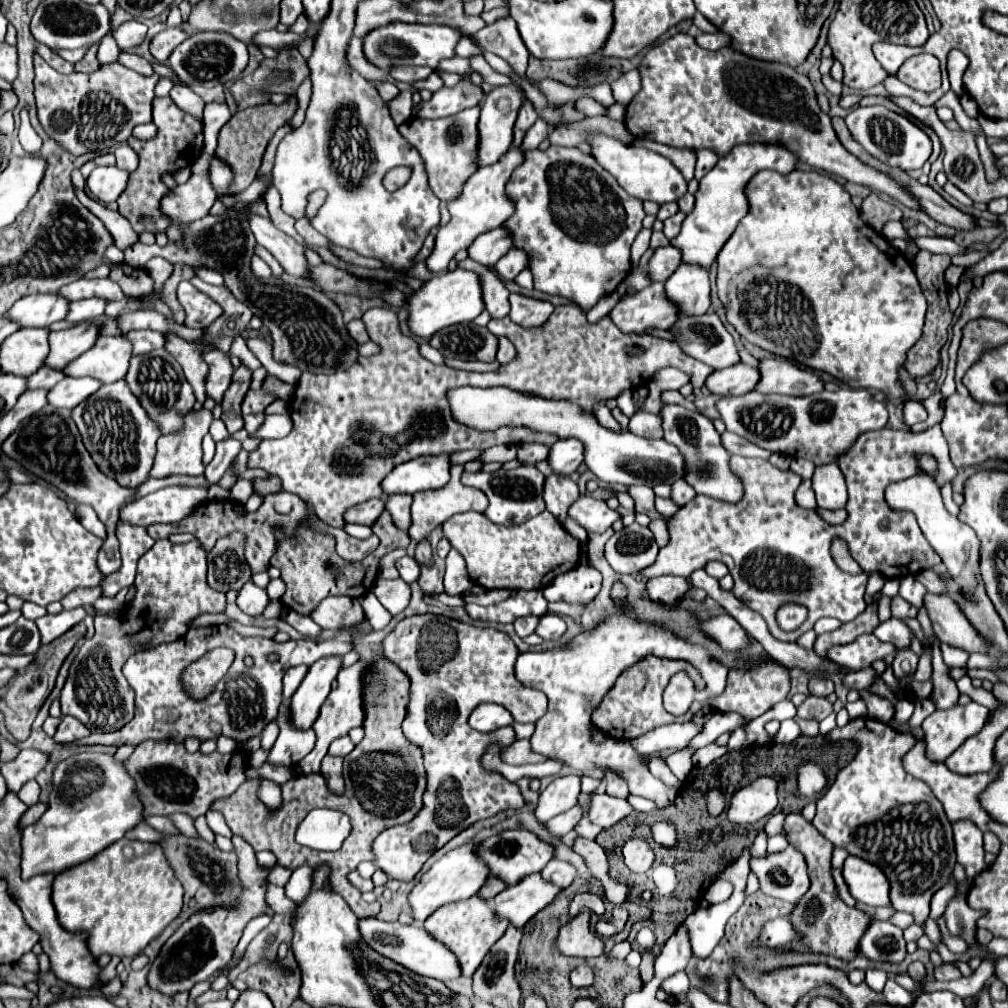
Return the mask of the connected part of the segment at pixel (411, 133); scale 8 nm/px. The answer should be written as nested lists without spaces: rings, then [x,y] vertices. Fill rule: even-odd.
[[[477,108],[477,114],[473,114],[471,110],[463,110],[459,114],[437,118],[437,120],[411,118],[399,126],[399,132],[409,140],[413,148],[419,150],[421,158],[425,160],[427,174],[429,174],[429,186],[441,202],[451,202],[459,198],[465,182],[479,168],[477,164],[477,150],[479,150],[477,122],[479,122],[479,108]]]

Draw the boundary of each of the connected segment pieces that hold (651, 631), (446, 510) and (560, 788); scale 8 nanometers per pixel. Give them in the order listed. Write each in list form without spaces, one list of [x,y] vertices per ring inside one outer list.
[[[625,610],[609,614],[603,624],[595,626],[595,632],[585,630],[565,646],[545,652],[519,654],[515,662],[515,676],[521,684],[537,688],[545,692],[549,698],[547,714],[537,720],[535,732],[531,736],[533,752],[549,760],[561,760],[561,764],[579,772],[607,768],[627,782],[631,794],[651,798],[657,802],[657,808],[665,808],[675,802],[679,790],[665,790],[661,782],[651,780],[651,772],[647,768],[643,754],[635,752],[635,748],[625,740],[611,740],[611,738],[607,738],[605,742],[591,740],[593,710],[599,706],[609,688],[613,688],[619,674],[645,656],[689,660],[707,682],[707,690],[703,690],[703,700],[713,694],[721,694],[721,690],[725,688],[729,670],[719,660],[715,660],[709,650],[697,644],[689,644],[687,640],[683,640],[665,626],[653,622],[641,622],[631,612]]]
[[[455,465],[450,469],[451,480],[447,486],[439,488],[437,494],[433,494],[433,490],[427,490],[427,492],[417,492],[413,494],[413,504],[411,504],[411,526],[409,526],[409,536],[415,540],[415,542],[421,542],[425,540],[433,528],[441,526],[447,518],[451,518],[453,514],[459,514],[459,512],[467,512],[467,510],[475,510],[475,512],[483,512],[487,508],[487,498],[485,494],[473,490],[473,488],[467,488],[467,486],[461,486],[461,469],[463,465]]]
[[[567,774],[557,776],[539,796],[539,806],[535,810],[541,822],[555,818],[557,814],[573,808],[577,804],[577,796],[581,792],[581,778]]]

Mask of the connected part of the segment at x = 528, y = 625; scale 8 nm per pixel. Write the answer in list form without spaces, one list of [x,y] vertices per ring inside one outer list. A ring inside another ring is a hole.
[[[517,618],[517,620],[513,622],[517,636],[519,636],[519,638],[525,638],[525,636],[533,634],[537,622],[539,622],[539,618]]]

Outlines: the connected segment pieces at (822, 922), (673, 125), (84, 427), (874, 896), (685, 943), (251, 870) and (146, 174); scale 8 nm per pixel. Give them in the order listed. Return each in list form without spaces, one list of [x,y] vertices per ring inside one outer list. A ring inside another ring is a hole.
[[[789,814],[783,826],[789,834],[789,844],[797,846],[801,854],[807,860],[809,866],[809,880],[811,888],[807,894],[795,904],[791,912],[791,922],[799,930],[801,940],[793,940],[791,944],[785,946],[785,950],[795,950],[795,952],[811,952],[811,954],[829,954],[835,958],[841,958],[845,962],[853,960],[859,954],[859,940],[865,934],[865,930],[871,924],[871,916],[867,912],[861,912],[857,908],[849,908],[837,894],[835,882],[831,878],[831,852],[833,844],[819,834],[819,830],[807,822],[801,814]]]
[[[675,34],[673,38],[653,46],[645,54],[639,72],[641,72],[643,88],[629,102],[625,116],[625,124],[635,138],[649,138],[661,144],[689,148],[689,150],[709,148],[715,150],[719,156],[725,156],[737,144],[779,142],[789,146],[799,156],[801,162],[817,170],[825,170],[829,174],[841,176],[855,184],[871,186],[883,194],[893,196],[895,200],[903,202],[909,208],[921,210],[917,208],[917,202],[913,202],[909,194],[903,194],[903,190],[897,190],[897,186],[893,186],[893,182],[889,182],[885,174],[877,174],[877,170],[869,170],[869,166],[861,166],[861,162],[857,162],[857,158],[853,158],[845,150],[845,146],[839,142],[831,126],[831,118],[819,110],[815,100],[815,90],[809,78],[789,66],[781,66],[777,62],[757,62],[753,58],[745,58],[743,54],[737,54],[731,48],[721,48],[717,52],[703,50],[695,44],[695,40],[689,34]]]
[[[125,380],[101,386],[93,398],[87,398],[81,406],[73,408],[73,420],[93,462],[107,478],[117,480],[123,488],[137,488],[147,480],[155,458],[155,442],[161,432],[157,430],[157,424],[145,416],[145,410],[141,410],[141,404],[131,394]]]
[[[849,856],[843,866],[843,876],[857,902],[867,904],[867,906],[889,906],[891,904],[889,880],[879,866],[859,856]]]
[[[679,928],[663,946],[661,954],[655,960],[655,978],[647,984],[651,990],[659,990],[661,982],[687,968],[691,960],[691,944],[683,928]]]
[[[233,836],[235,852],[239,856],[239,878],[245,886],[245,892],[241,896],[241,904],[235,910],[203,910],[201,914],[195,914],[193,918],[185,920],[181,928],[165,942],[161,948],[161,954],[157,960],[153,960],[153,968],[149,972],[149,986],[171,996],[177,992],[191,990],[197,982],[205,982],[213,972],[223,968],[231,956],[233,950],[243,934],[243,928],[253,916],[259,914],[271,914],[271,910],[265,904],[265,886],[267,886],[267,874],[269,870],[261,870],[257,866],[255,850],[243,840]]]
[[[155,98],[153,100],[153,124],[157,126],[157,136],[151,140],[137,140],[129,138],[127,144],[137,152],[139,156],[139,168],[133,172],[133,178],[129,182],[129,190],[121,194],[119,198],[119,212],[131,222],[135,232],[167,232],[169,220],[161,212],[161,198],[169,192],[169,188],[163,184],[163,174],[173,176],[177,170],[191,166],[201,150],[203,150],[203,122],[175,106],[171,98]]]

